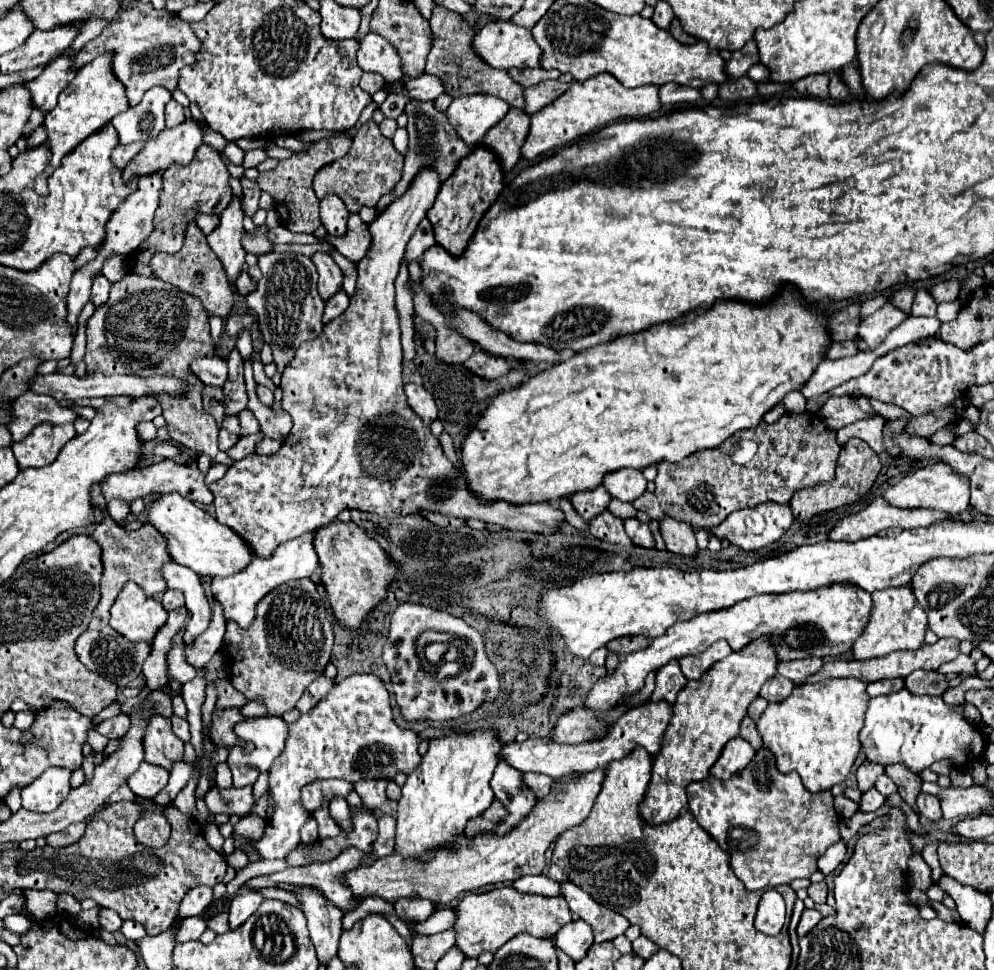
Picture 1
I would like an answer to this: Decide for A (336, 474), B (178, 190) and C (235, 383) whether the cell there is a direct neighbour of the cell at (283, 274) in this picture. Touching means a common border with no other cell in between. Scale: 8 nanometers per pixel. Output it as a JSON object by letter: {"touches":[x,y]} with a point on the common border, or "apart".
{"A":{"touches":[299,345]},"B":"apart","C":"apart"}

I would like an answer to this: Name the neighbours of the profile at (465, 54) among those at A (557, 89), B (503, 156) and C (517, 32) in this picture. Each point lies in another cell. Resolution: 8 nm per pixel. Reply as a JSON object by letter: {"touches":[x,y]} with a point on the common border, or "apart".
{"A":{"touches":[523,99]},"B":{"touches":[517,107]},"C":{"touches":[481,57]}}

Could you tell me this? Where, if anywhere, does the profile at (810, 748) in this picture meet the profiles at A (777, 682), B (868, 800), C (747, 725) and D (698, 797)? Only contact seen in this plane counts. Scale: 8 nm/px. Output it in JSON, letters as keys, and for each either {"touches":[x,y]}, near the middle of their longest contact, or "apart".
{"A":{"touches":[784,698]},"B":"apart","C":{"touches":[759,733]},"D":{"touches":[790,772]}}

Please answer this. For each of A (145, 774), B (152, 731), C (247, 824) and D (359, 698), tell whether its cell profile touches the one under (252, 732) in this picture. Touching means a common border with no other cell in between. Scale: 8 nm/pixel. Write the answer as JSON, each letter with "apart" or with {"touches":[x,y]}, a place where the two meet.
{"A":"apart","B":"apart","C":"apart","D":{"touches":[281,751]}}

